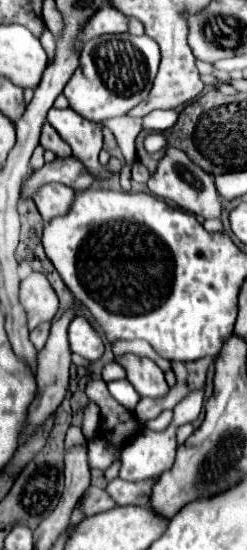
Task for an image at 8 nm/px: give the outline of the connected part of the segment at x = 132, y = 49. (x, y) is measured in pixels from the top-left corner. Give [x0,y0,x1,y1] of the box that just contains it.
[63,34,159,122]

